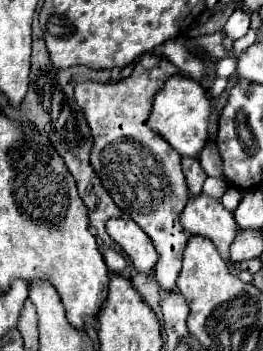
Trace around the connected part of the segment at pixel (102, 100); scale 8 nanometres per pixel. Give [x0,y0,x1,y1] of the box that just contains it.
[76,53,188,291]

